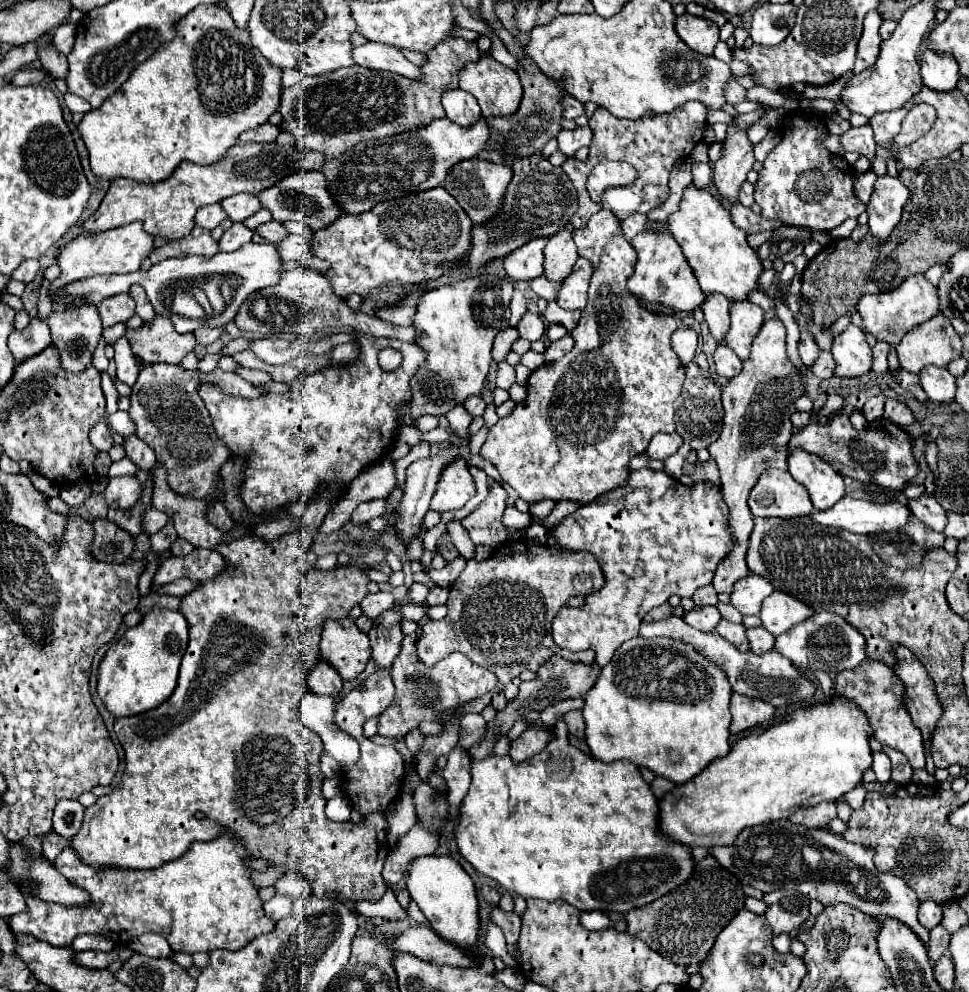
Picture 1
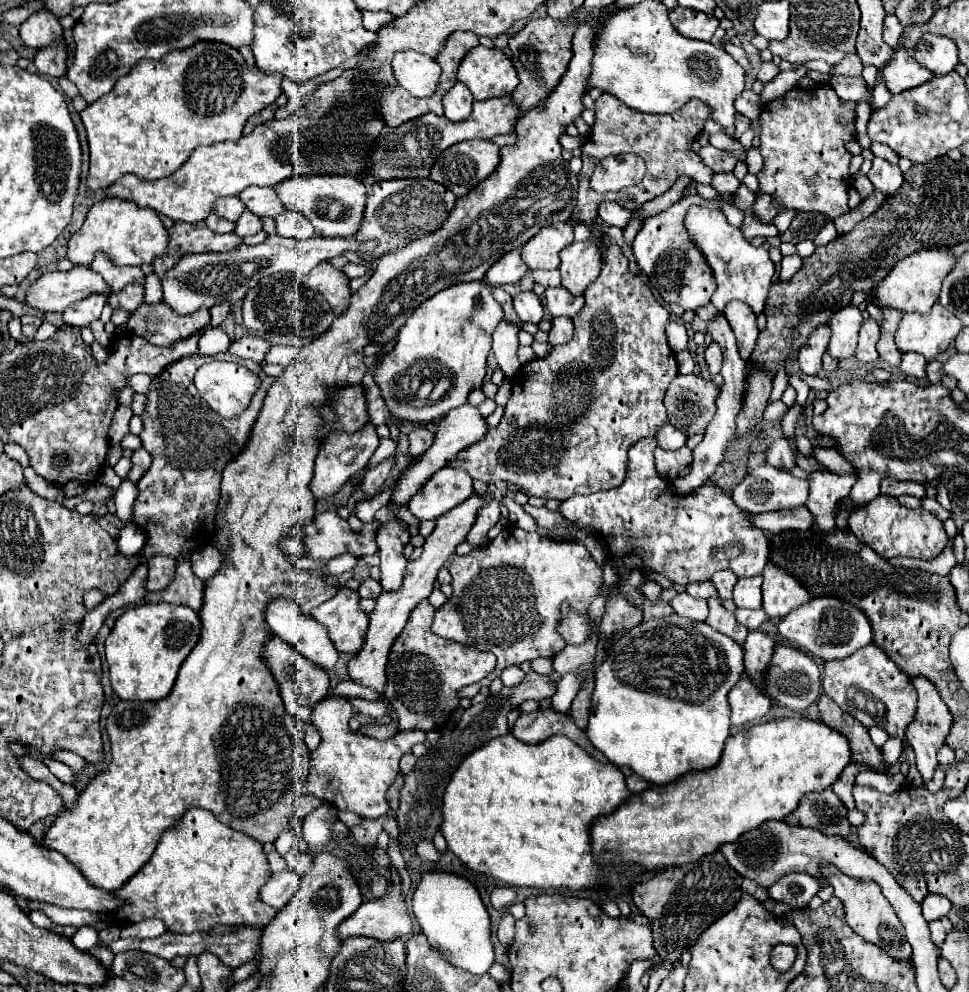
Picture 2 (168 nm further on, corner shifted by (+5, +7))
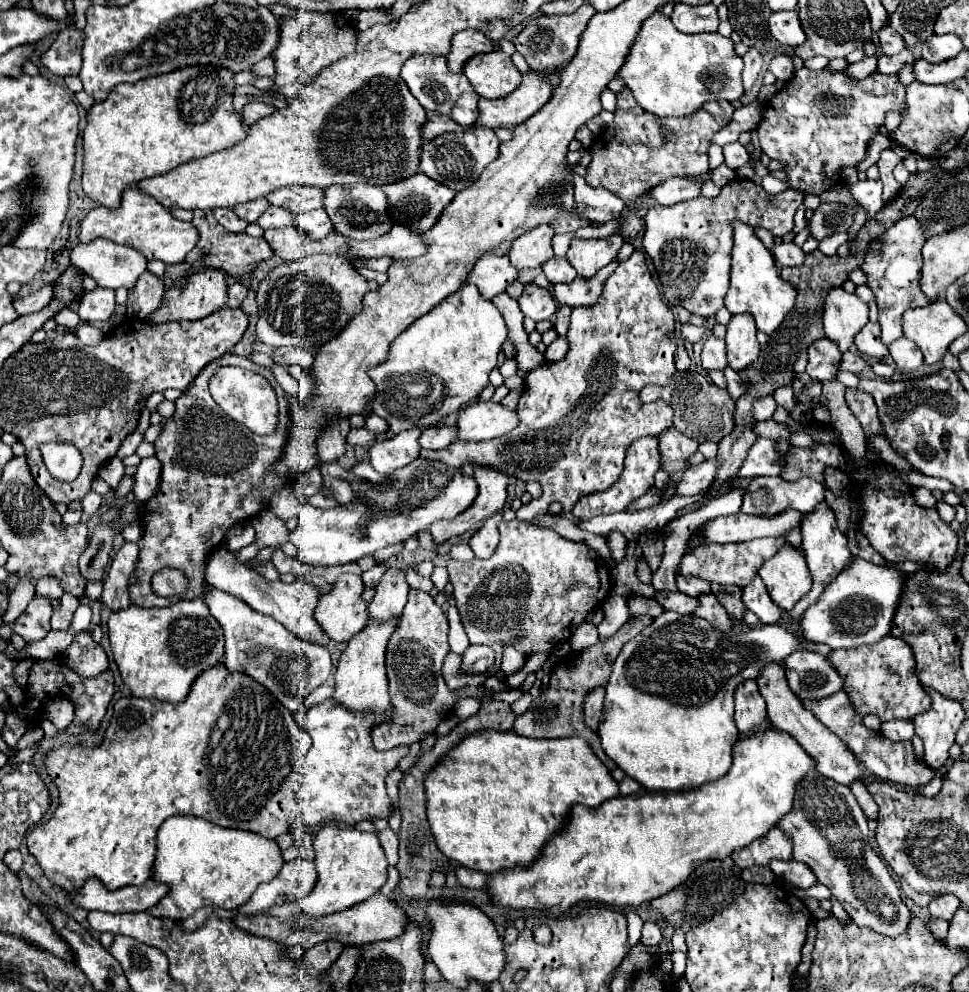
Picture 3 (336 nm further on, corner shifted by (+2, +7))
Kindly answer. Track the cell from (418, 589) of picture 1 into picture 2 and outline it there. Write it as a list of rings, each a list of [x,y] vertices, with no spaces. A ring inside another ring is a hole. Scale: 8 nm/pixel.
[[[470,496],[464,504],[452,508],[452,512],[446,512],[444,516],[440,516],[438,522],[436,522],[434,532],[424,542],[422,556],[418,560],[408,562],[402,586],[398,590],[394,590],[394,592],[382,592],[382,596],[376,598],[376,608],[368,614],[370,626],[368,626],[368,632],[366,632],[366,644],[348,662],[348,672],[350,672],[350,678],[354,682],[370,686],[370,688],[376,688],[382,694],[384,684],[386,684],[386,662],[388,662],[388,652],[390,652],[392,644],[396,642],[396,638],[404,630],[408,614],[412,612],[412,608],[416,608],[416,604],[420,604],[420,600],[426,600],[430,596],[430,592],[434,590],[434,582],[436,582],[438,570],[444,566],[448,556],[454,554],[456,546],[466,540],[466,534],[472,528],[476,512],[482,508],[482,504],[484,502],[478,496]]]

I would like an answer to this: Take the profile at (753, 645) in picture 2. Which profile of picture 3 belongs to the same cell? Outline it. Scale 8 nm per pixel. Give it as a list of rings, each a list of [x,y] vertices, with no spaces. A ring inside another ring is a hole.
[[[767,664],[763,668],[763,672],[757,676],[757,686],[759,686],[759,690],[767,702],[769,720],[779,730],[789,732],[809,752],[809,756],[815,760],[817,772],[821,772],[823,776],[827,776],[839,784],[845,784],[845,786],[851,786],[857,780],[859,782],[865,780],[865,772],[859,766],[859,760],[849,752],[849,748],[833,732],[829,732],[823,724],[819,724],[819,720],[815,720],[815,716],[811,716],[811,712],[807,712],[803,708],[801,700],[791,692],[787,678],[785,678],[785,672],[779,664]]]

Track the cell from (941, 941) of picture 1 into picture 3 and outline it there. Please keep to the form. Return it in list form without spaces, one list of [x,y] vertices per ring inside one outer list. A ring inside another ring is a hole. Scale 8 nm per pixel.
[[[931,918],[929,920],[929,928],[931,928],[931,932],[933,932],[935,938],[945,940],[947,938],[947,930],[949,930],[949,922],[941,920],[941,918]]]

